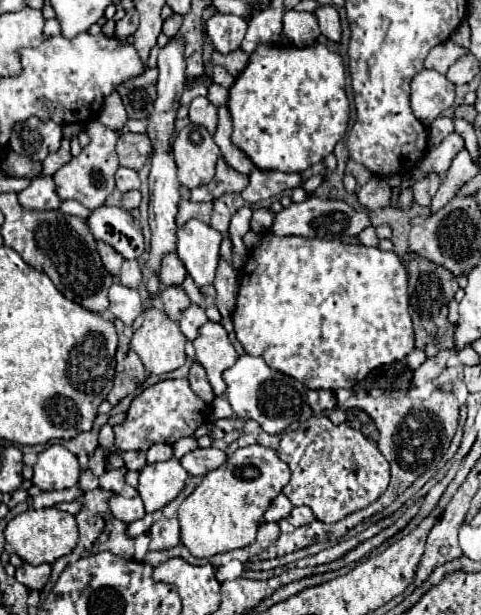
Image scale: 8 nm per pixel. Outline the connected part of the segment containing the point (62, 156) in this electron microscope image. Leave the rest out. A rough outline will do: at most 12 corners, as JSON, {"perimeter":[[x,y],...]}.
{"perimeter":[[64,139],[60,151],[50,153],[38,177],[58,171],[72,155]]}

